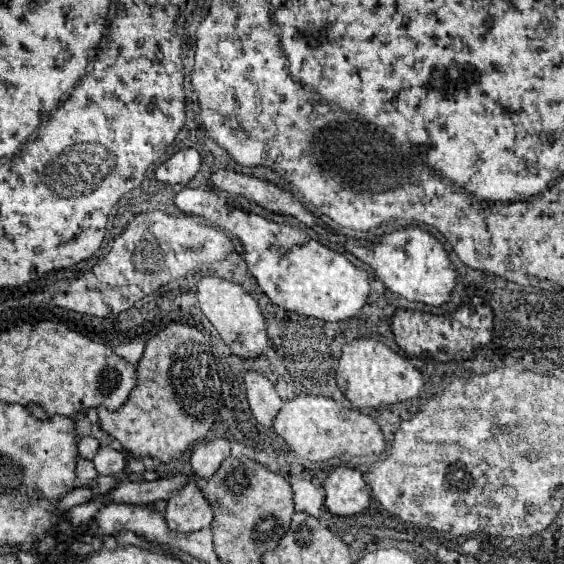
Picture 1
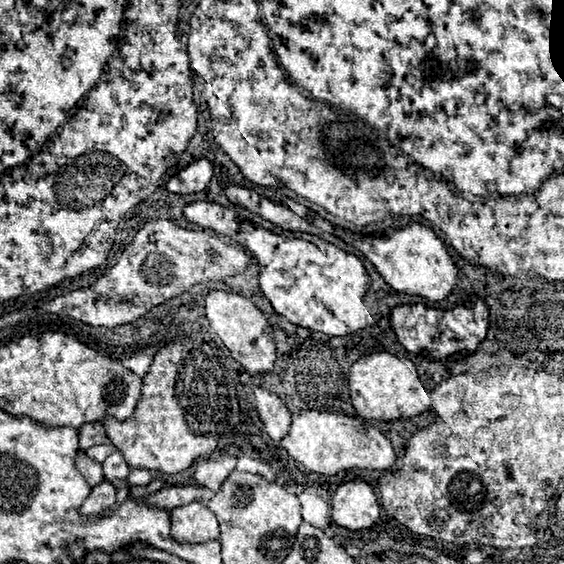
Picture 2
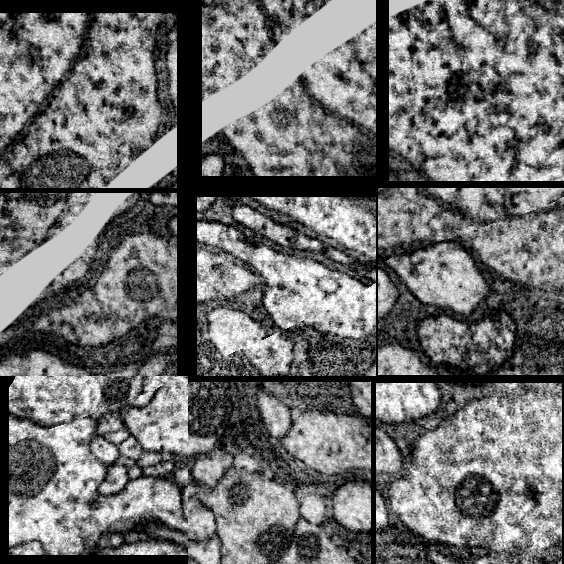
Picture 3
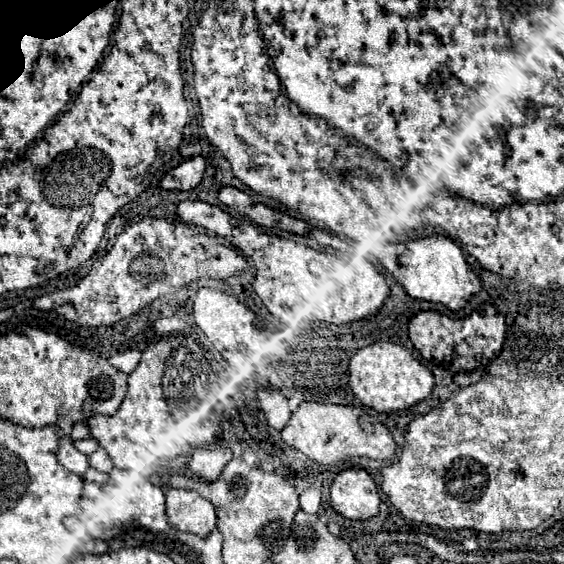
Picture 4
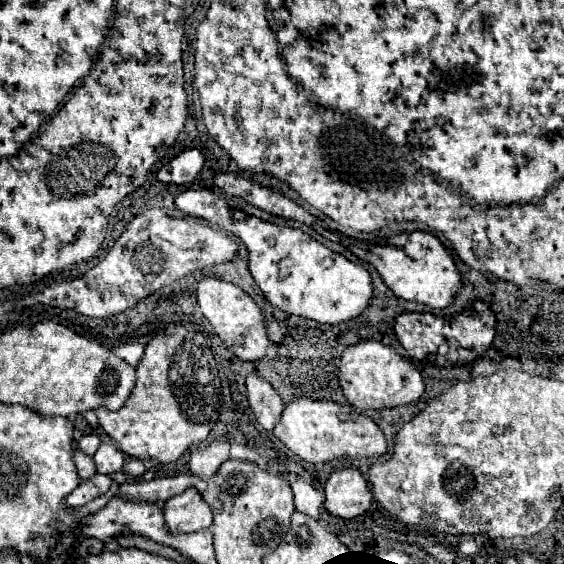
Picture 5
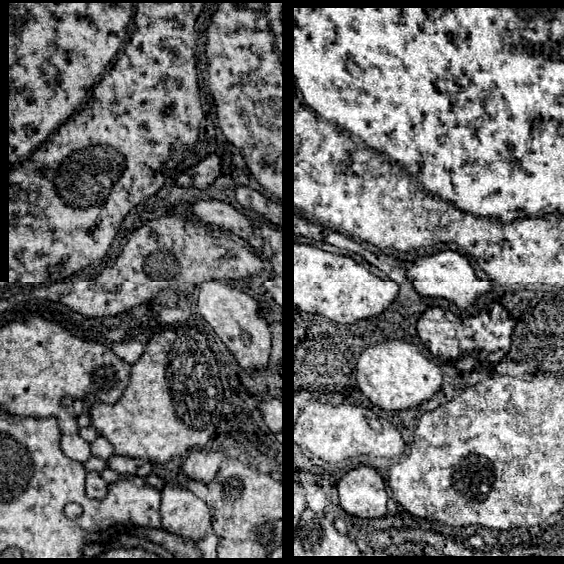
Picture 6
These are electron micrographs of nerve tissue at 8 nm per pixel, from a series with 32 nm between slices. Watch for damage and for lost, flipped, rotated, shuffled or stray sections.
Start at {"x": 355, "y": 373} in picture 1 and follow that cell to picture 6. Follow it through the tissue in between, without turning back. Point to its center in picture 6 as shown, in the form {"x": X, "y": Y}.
{"x": 394, "y": 375}

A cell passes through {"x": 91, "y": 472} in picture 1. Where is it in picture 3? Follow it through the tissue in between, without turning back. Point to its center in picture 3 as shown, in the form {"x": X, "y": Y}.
{"x": 107, "y": 451}

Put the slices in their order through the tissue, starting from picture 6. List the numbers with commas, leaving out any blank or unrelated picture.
6, 4, 3, 2, 5, 1

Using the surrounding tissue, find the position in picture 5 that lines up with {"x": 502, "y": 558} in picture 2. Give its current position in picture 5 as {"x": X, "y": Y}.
{"x": 494, "y": 548}

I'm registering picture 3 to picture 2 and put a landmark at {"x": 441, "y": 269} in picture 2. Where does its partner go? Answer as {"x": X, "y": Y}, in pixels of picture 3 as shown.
{"x": 467, "y": 281}

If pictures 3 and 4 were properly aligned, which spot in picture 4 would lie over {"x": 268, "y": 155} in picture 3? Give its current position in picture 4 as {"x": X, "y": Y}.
{"x": 247, "y": 154}

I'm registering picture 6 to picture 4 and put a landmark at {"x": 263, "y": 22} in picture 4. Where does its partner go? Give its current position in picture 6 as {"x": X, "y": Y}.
{"x": 277, "y": 19}

